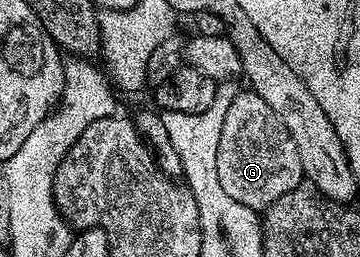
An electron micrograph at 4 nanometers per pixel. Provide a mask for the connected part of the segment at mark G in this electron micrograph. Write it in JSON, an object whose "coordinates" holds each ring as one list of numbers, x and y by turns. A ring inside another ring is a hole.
{"coordinates":[[244,88,241,94,233,96,228,107,223,107,222,136,218,140,218,181,233,200,238,200,238,204,246,204,246,208,257,212,267,211,283,194,299,190,305,181,301,157,290,132,270,104,266,104,262,96,258,96,251,88]]}

